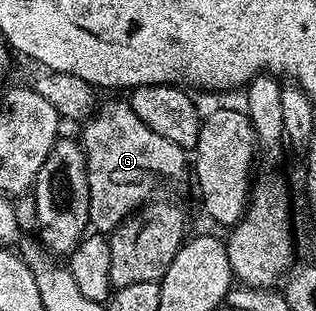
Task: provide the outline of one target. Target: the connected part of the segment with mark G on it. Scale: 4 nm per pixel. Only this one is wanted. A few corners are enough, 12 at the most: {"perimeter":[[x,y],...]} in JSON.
{"perimeter":[[125,98],[80,134],[90,227],[116,230],[187,148],[152,133]]}

